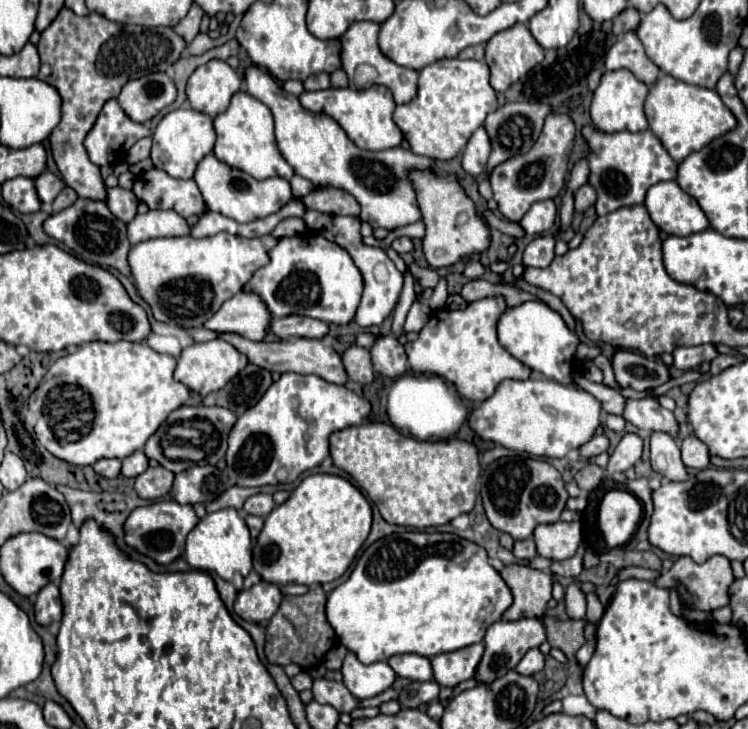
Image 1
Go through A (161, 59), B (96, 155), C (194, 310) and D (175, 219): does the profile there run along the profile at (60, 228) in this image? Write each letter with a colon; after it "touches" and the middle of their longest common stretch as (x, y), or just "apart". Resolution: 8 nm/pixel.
A: touches (93, 199)
B: apart
C: touches (128, 261)
D: touches (127, 236)

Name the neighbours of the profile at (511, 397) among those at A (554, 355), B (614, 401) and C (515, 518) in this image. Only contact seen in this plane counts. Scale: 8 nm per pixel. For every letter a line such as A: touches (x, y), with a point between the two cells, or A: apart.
A: touches (555, 381)
B: touches (592, 395)
C: touches (529, 455)

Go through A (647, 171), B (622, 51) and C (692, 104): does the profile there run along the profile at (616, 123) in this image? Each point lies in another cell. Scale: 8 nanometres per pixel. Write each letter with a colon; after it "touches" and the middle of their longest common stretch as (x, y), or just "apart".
A: touches (621, 131)
B: touches (631, 73)
C: touches (643, 108)

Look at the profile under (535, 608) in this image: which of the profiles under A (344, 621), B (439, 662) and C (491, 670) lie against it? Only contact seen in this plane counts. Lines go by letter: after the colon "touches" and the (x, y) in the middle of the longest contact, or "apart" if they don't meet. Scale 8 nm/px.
A: touches (511, 593)
B: apart
C: touches (521, 618)

